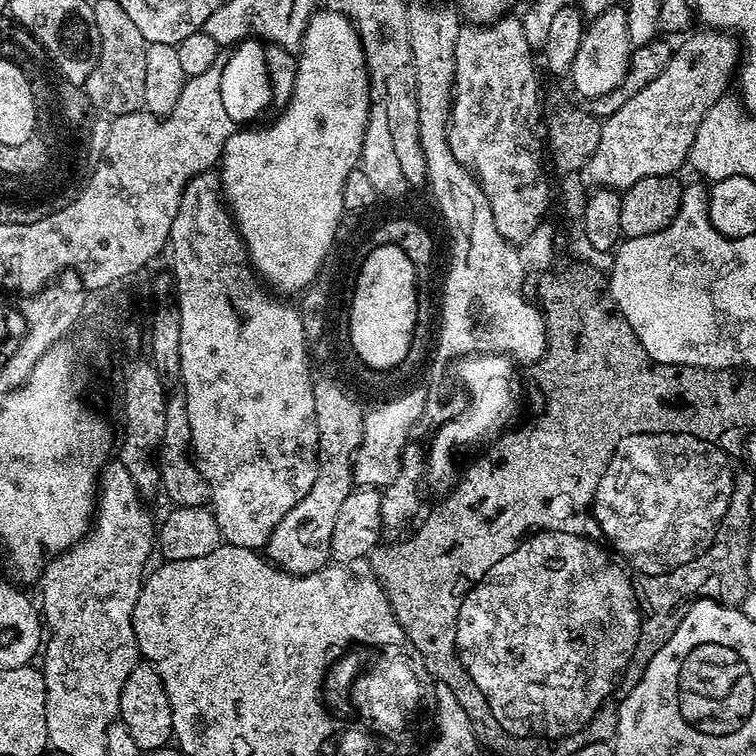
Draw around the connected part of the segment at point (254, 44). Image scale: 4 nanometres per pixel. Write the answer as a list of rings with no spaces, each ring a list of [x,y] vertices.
[[[255,38],[242,40],[227,53],[222,70],[222,103],[236,126],[244,126],[267,110],[278,110],[282,88],[288,86],[288,63],[278,56],[278,46],[269,46]]]

